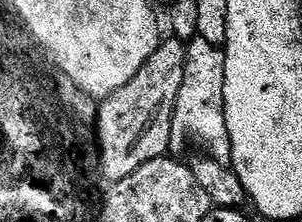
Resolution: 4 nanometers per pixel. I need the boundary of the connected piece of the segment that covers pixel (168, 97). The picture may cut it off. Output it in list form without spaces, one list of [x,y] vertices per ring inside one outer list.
[[[166,38],[155,49],[155,53],[115,93],[100,100],[97,109],[97,146],[99,148],[99,171],[109,181],[126,179],[147,161],[168,156],[169,143],[173,138],[173,114],[179,89],[183,89],[183,69],[185,68],[184,42]]]

